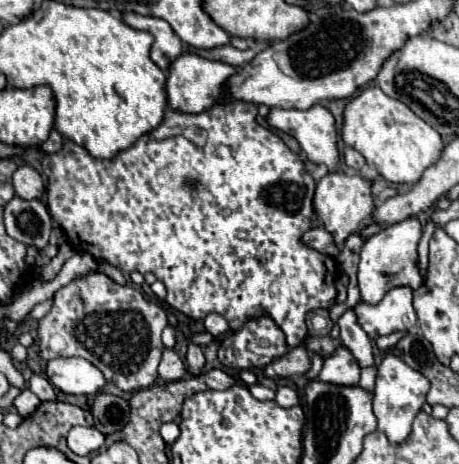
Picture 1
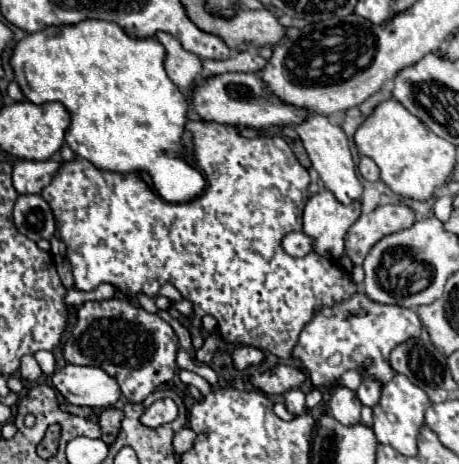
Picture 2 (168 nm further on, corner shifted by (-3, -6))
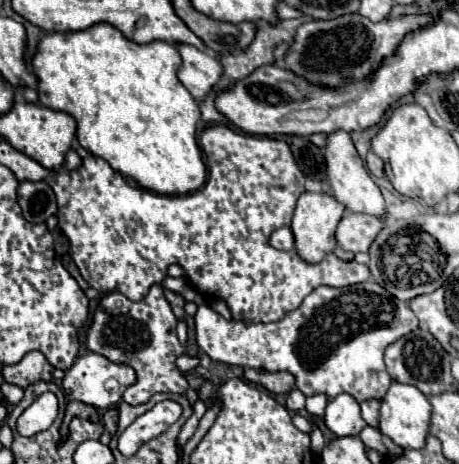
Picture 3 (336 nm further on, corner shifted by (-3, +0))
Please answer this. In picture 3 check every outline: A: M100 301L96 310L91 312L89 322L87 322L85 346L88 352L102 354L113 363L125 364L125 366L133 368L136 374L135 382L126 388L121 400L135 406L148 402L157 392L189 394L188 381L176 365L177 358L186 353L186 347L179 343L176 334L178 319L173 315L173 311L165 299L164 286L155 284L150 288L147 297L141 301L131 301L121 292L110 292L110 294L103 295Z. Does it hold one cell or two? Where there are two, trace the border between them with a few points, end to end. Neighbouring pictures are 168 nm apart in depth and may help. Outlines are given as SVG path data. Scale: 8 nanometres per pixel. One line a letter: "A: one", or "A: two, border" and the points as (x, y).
A: one

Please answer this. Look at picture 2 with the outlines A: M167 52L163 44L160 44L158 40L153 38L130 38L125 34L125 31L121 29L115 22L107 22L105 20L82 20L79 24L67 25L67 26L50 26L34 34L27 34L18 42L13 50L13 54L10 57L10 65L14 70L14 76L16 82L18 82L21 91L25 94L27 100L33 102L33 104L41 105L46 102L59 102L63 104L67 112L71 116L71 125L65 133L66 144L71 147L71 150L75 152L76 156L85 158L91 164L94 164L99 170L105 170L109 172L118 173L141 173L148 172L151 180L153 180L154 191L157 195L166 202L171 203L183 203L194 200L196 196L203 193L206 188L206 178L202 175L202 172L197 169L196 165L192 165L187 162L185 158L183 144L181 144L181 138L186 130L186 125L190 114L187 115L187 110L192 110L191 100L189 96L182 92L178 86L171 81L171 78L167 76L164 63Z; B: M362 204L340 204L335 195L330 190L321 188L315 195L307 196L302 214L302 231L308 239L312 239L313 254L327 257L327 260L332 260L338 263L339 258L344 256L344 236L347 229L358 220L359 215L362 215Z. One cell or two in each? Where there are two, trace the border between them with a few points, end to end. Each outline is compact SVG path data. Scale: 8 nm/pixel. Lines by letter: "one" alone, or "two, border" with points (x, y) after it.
A: one
B: one

